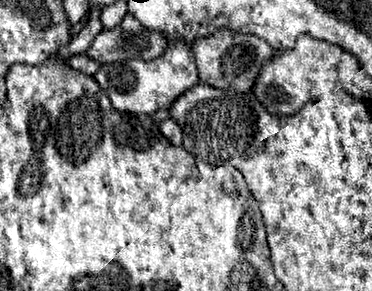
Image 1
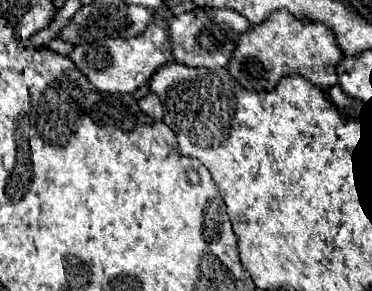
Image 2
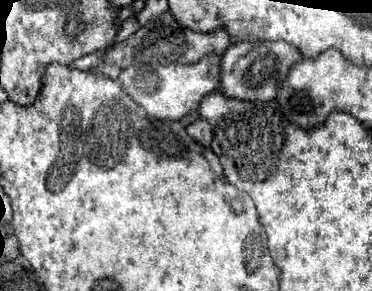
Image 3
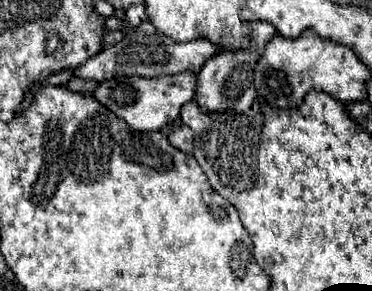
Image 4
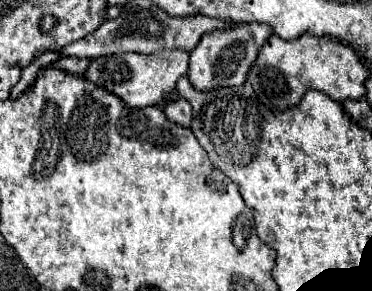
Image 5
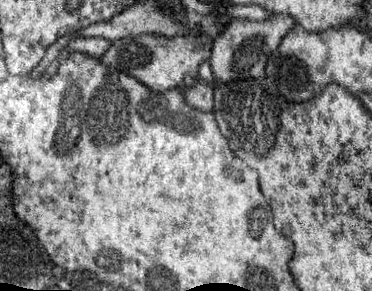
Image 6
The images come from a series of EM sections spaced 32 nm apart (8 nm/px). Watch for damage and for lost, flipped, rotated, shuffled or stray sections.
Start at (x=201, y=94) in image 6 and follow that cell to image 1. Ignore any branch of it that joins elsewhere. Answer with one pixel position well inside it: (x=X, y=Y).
(x=169, y=126)

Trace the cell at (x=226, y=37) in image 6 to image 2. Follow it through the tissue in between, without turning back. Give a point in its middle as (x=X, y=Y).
(x=205, y=38)

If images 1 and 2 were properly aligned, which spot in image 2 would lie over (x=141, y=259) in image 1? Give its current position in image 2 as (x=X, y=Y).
(x=107, y=253)

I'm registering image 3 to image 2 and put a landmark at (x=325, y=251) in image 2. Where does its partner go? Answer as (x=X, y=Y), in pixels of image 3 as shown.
(x=362, y=290)

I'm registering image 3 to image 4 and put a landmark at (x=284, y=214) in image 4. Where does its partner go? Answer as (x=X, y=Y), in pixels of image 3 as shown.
(x=301, y=234)

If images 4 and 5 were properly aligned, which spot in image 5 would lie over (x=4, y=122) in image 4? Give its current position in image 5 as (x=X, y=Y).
(x=1, y=101)

